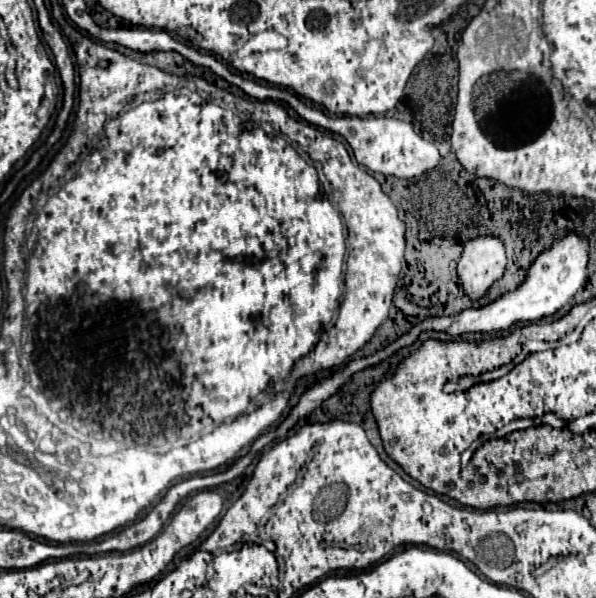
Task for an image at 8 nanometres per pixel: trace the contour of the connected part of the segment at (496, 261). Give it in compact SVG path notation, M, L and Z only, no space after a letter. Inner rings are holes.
M486 234L466 240L458 262L458 276L464 292L470 298L480 298L490 284L504 274L504 266L506 248L498 236Z

